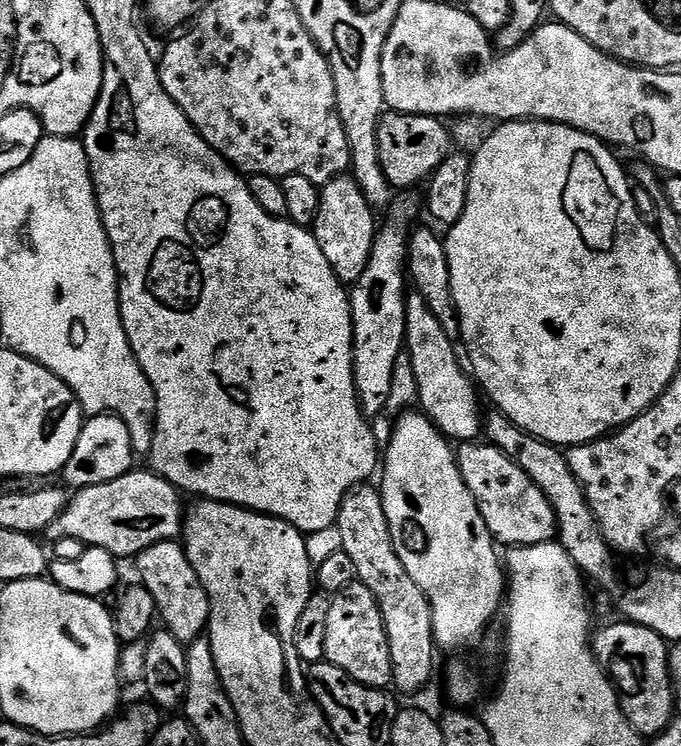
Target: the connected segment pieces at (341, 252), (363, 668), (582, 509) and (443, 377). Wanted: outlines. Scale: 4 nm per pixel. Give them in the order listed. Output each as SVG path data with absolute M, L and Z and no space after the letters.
M351 175L336 176L320 188L320 209L314 235L318 246L322 246L322 254L326 254L326 262L330 262L334 274L345 286L355 284L358 278L362 278L362 270L366 270L378 231L376 216L377 213L368 205L366 196Z
M359 582L346 586L331 597L330 614L326 618L326 650L324 660L354 678L367 688L387 689L392 684L390 646L384 615L370 590Z
M492 410L489 416L487 413L486 440L493 448L502 450L502 454L518 462L518 466L522 466L522 470L526 470L526 474L536 483L538 490L542 490L556 516L558 543L564 547L566 554L570 554L570 558L581 573L591 583L593 580L604 588L610 587L616 580L616 564L612 561L614 552L608 547L604 535L600 532L600 523L590 510L578 478L574 478L570 470L567 455L557 445L547 444L545 440L539 440L529 432L524 432L514 421L506 418L498 410Z
M415 290L408 292L406 302L406 334L404 346L414 365L414 382L418 382L419 411L428 417L438 431L452 442L472 442L482 432L482 412L480 416L480 396L478 384L469 369L456 357L457 345L442 330L442 322L434 318L434 310Z

